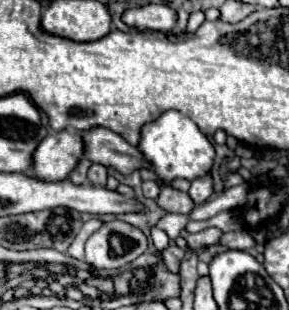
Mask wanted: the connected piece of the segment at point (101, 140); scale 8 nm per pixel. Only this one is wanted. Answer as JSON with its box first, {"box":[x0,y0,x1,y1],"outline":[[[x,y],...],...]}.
{"box":[83,127,151,175],"outline":[[[105,127],[85,131],[83,141],[85,141],[85,157],[93,163],[103,163],[103,167],[115,169],[123,175],[141,169],[151,171],[151,163],[143,163],[143,155],[139,155],[137,147],[129,145],[123,137]]]}

